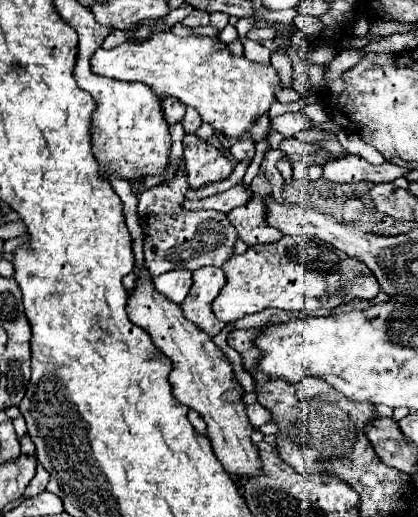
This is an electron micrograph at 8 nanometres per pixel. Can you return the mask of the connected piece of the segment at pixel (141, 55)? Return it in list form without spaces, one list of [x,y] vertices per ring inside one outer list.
[[[171,32],[163,34],[151,34],[143,40],[131,40],[125,44],[119,44],[111,50],[97,48],[95,54],[91,56],[91,72],[99,76],[107,76],[113,80],[123,80],[123,82],[143,82],[147,84],[155,96],[165,98],[177,98],[185,106],[191,106],[199,112],[201,120],[211,124],[215,130],[225,134],[227,138],[243,138],[247,136],[247,128],[255,122],[257,116],[265,114],[275,100],[275,92],[281,90],[279,74],[273,66],[261,66],[257,62],[247,60],[245,56],[231,56],[229,48],[225,48],[219,38],[197,38],[197,36],[187,36],[179,38]]]

